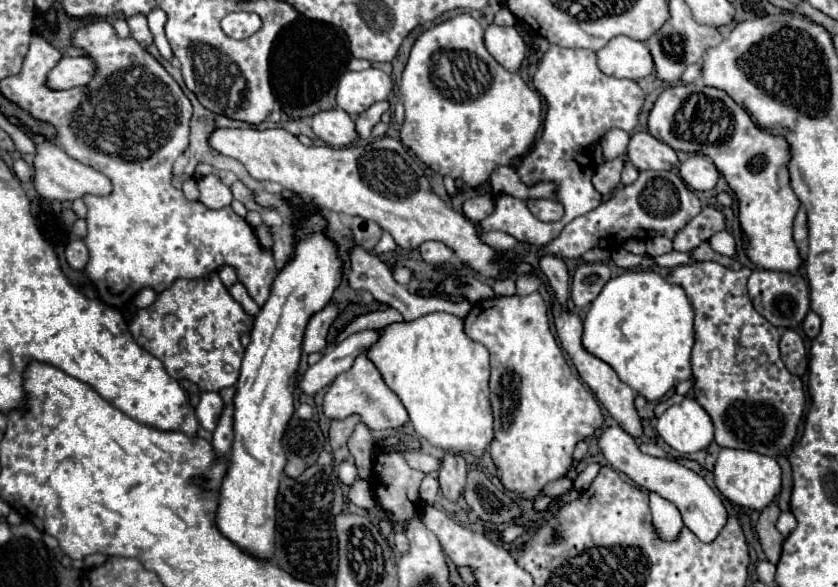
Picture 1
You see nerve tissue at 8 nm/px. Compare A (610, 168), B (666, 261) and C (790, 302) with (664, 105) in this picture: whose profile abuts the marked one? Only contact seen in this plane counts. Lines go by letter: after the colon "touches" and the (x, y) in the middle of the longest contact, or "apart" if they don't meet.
A: apart
B: apart
C: touches (778, 270)

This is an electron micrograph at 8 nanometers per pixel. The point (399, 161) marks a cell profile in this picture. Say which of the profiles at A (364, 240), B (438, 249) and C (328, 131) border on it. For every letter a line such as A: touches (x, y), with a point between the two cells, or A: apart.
A: touches (369, 219)
B: touches (442, 243)
C: touches (336, 147)

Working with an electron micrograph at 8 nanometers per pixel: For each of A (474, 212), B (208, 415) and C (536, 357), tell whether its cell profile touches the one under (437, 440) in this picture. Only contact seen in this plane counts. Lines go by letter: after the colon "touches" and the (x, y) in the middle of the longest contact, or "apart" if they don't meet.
A: apart
B: apart
C: touches (489, 377)

